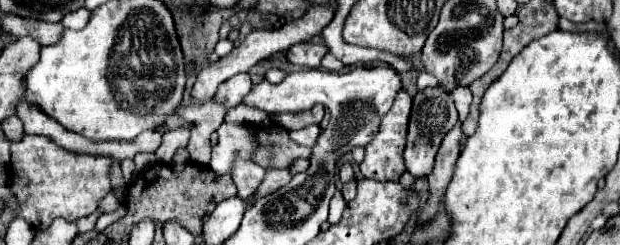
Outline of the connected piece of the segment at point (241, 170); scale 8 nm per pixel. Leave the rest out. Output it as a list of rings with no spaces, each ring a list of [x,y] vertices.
[[[237,161],[233,167],[233,181],[237,185],[237,195],[243,201],[249,201],[255,191],[259,189],[263,177],[265,177],[265,169],[255,165],[255,163],[245,163],[245,161]]]

